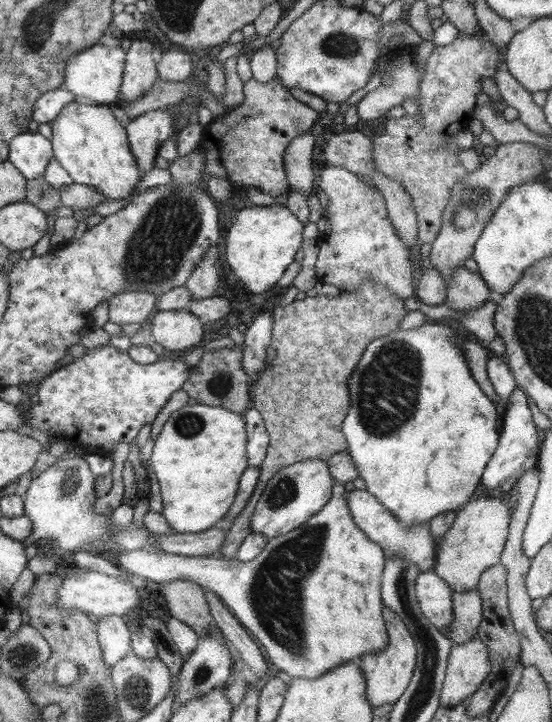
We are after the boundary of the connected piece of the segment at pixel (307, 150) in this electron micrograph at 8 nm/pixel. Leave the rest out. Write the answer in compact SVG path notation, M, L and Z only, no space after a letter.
M319 129L296 137L284 151L284 168L290 189L297 188L308 198L314 190L314 170L312 169L312 153Z

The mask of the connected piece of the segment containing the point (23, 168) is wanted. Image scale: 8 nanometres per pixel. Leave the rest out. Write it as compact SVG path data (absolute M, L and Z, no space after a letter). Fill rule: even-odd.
M26 132L16 136L9 145L8 160L24 175L35 179L43 176L53 157L53 147L42 134Z

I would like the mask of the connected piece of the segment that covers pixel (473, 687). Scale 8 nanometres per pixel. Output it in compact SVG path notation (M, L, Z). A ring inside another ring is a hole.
M479 637L466 644L454 643L440 694L442 706L456 706L474 695L491 673L492 665L488 653Z

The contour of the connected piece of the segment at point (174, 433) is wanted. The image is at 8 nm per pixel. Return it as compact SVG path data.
M197 403L170 414L155 440L150 461L160 485L164 518L177 533L202 532L214 526L228 512L237 495L238 480L249 467L247 442L245 420L241 413Z

